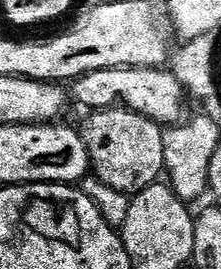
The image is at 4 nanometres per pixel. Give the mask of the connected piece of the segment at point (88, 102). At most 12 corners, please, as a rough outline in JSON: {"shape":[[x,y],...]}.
{"shape":[[108,68],[73,79],[87,111],[124,106],[183,121],[183,86],[166,68]]}

